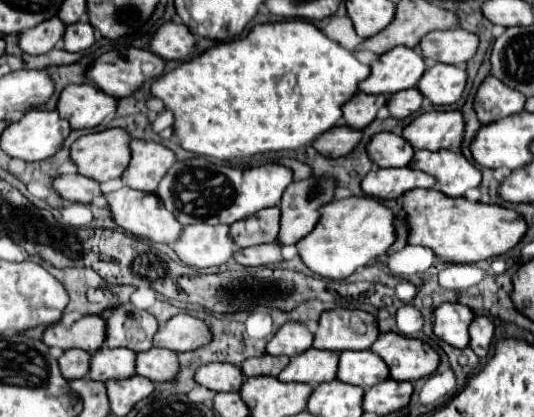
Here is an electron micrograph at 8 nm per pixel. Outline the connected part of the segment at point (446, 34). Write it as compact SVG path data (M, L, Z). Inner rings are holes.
M463 28L437 30L437 32L429 32L429 36L421 40L419 48L425 60L429 60L431 64L443 62L443 64L463 66L475 56L479 48L479 36Z

